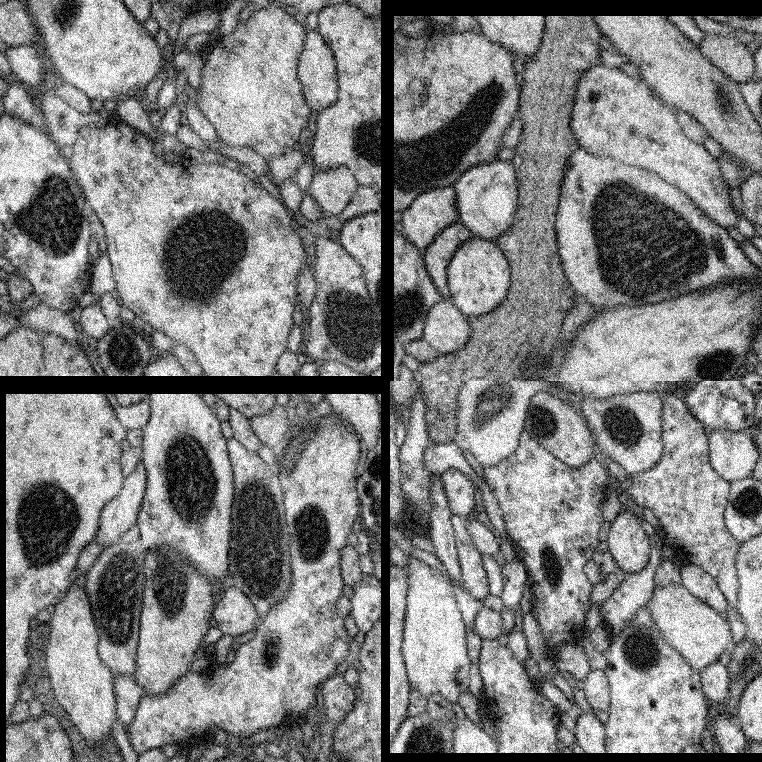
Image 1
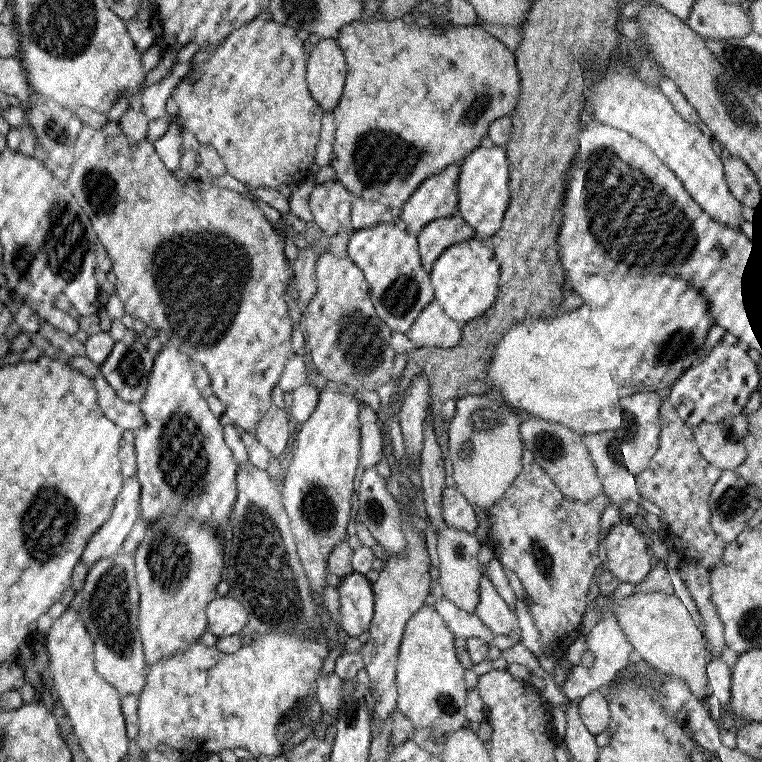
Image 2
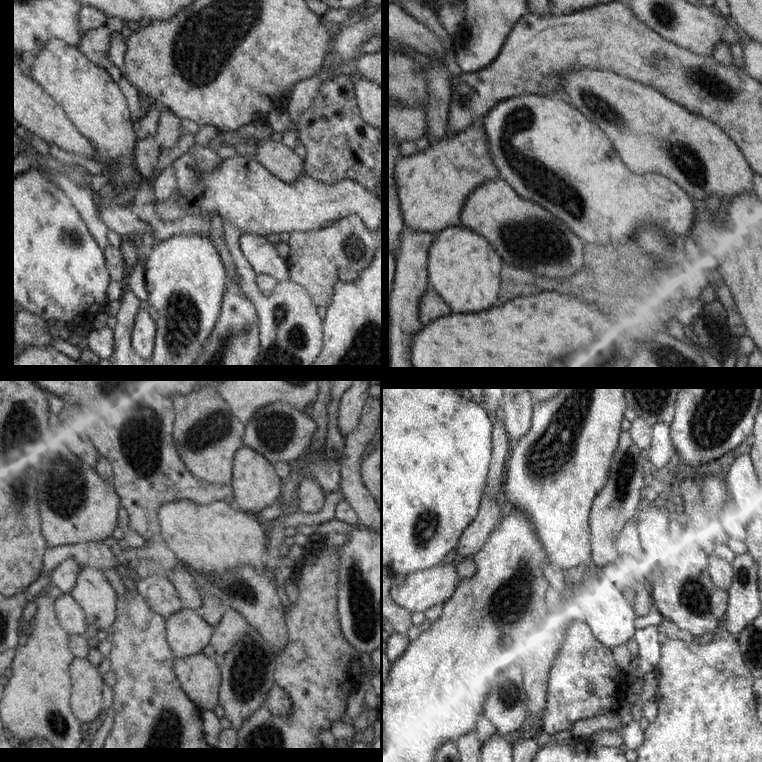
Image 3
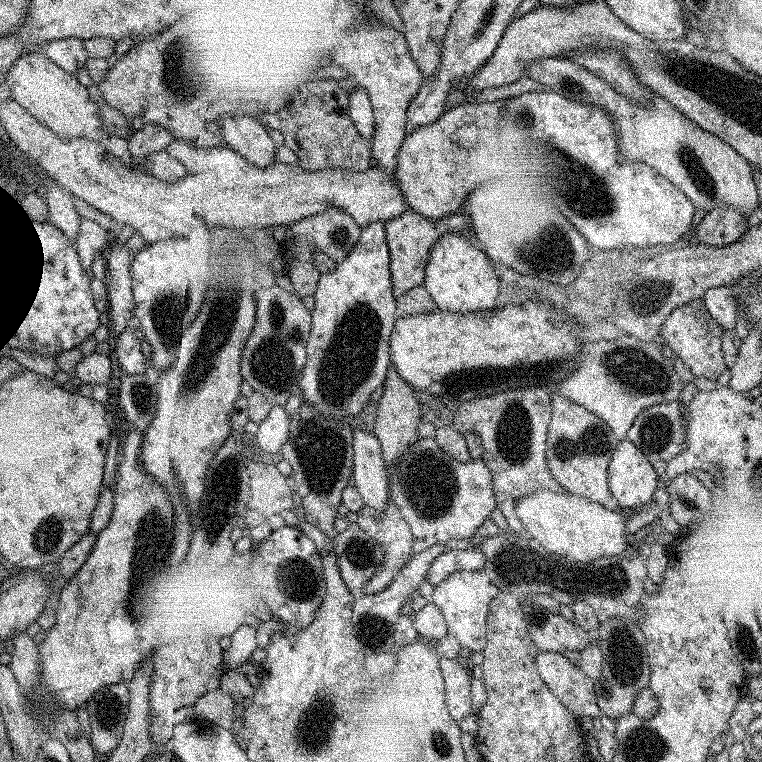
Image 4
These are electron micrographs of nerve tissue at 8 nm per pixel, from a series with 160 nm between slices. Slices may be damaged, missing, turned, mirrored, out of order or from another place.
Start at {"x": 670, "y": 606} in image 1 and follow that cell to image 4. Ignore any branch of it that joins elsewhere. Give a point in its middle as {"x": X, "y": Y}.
{"x": 572, "y": 528}

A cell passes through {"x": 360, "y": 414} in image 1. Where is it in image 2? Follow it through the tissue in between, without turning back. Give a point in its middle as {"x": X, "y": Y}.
{"x": 371, "y": 454}

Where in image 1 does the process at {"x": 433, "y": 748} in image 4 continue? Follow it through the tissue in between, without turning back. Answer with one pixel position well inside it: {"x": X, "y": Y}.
{"x": 434, "y": 635}

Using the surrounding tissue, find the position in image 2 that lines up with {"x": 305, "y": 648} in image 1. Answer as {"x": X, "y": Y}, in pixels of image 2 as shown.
{"x": 302, "y": 650}

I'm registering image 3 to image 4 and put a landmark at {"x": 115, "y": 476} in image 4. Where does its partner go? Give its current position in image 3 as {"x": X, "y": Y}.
{"x": 493, "y": 474}

